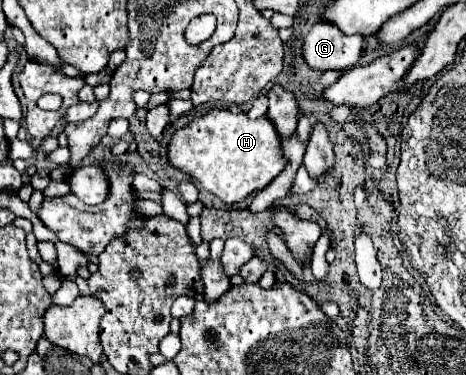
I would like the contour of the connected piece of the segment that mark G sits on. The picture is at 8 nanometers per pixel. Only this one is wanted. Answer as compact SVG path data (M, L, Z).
M317 22L303 38L303 60L313 70L349 70L363 50L363 36L345 36L329 22Z

